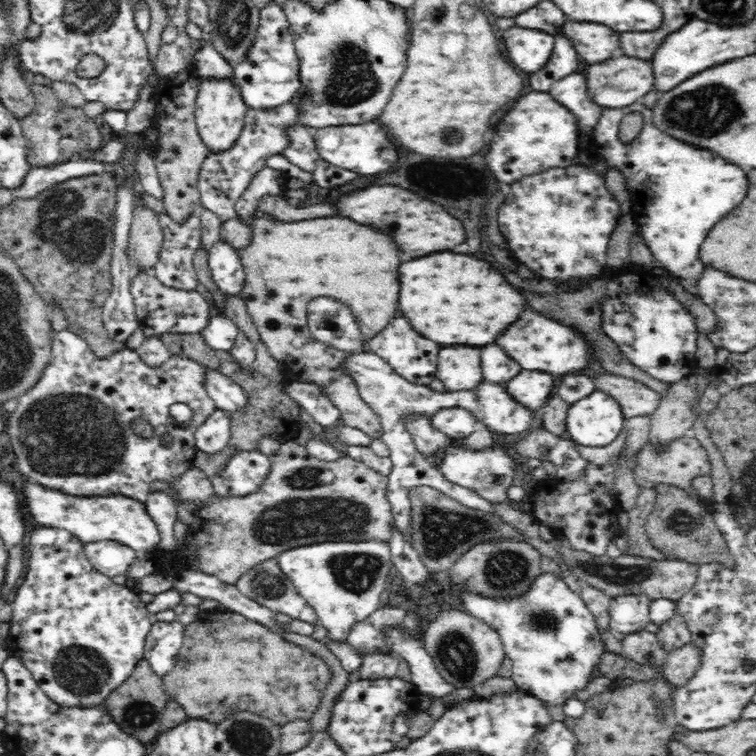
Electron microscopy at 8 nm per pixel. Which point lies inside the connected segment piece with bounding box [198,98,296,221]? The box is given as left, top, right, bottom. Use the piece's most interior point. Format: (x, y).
(223, 177)

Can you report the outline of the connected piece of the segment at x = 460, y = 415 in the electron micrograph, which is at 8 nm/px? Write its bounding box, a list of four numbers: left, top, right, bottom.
[429,408,474,439]

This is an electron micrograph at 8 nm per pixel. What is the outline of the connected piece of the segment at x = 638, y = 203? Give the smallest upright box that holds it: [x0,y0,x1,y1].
[584,101,746,298]

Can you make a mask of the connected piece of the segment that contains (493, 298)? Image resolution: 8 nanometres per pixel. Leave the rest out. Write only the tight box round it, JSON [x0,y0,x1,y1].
[398,252,524,346]

